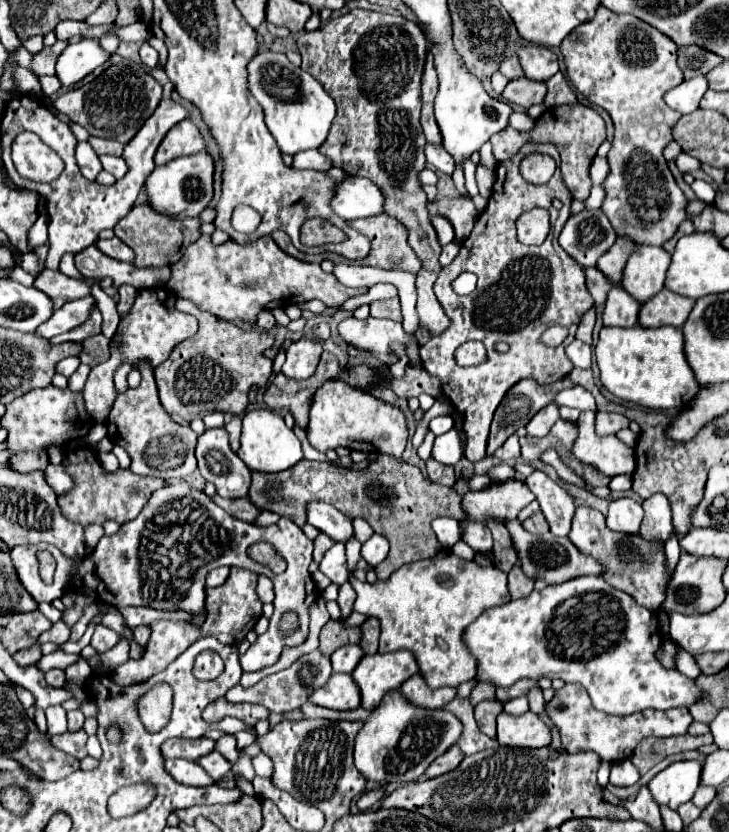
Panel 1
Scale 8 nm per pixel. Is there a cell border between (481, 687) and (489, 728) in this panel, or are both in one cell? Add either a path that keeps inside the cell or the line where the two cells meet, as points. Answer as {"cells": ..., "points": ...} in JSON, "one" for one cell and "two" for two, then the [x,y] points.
{"cells":"two","points":[[474,707],[476,706],[476,704],[479,704],[484,700],[495,698]]}

